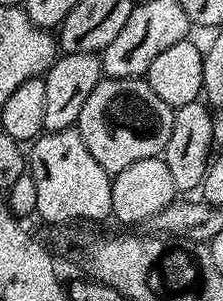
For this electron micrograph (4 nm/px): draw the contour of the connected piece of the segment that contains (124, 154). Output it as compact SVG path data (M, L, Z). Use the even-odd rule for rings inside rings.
M107 78L87 96L83 112L79 112L76 130L81 134L87 152L99 160L99 164L110 175L123 172L135 160L147 160L164 155L167 140L171 140L174 107L163 104L155 92L151 92L148 81L140 78Z

